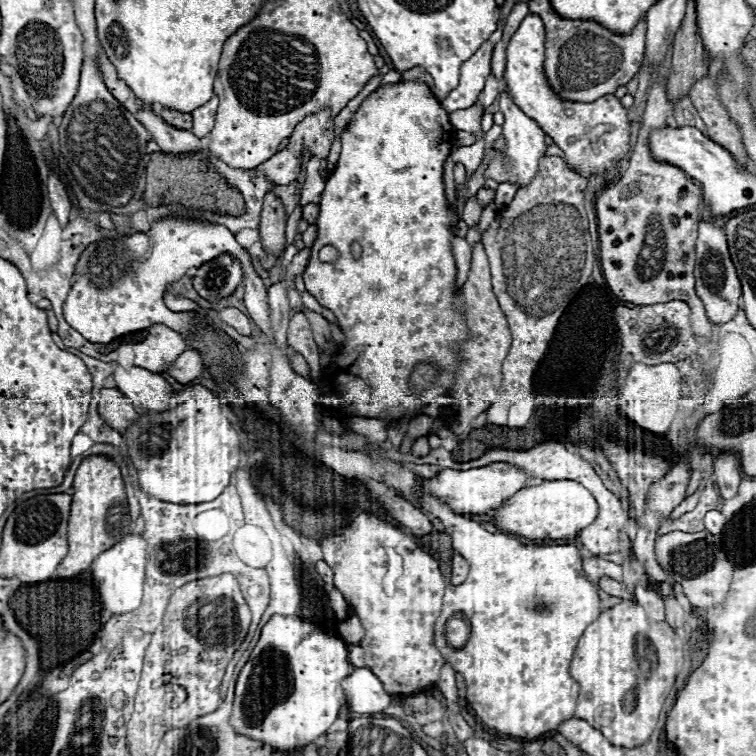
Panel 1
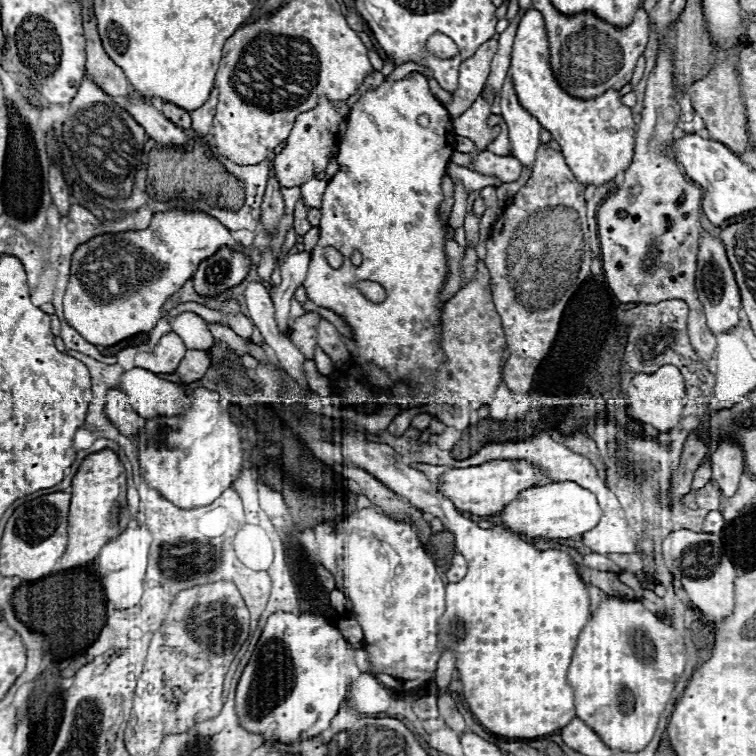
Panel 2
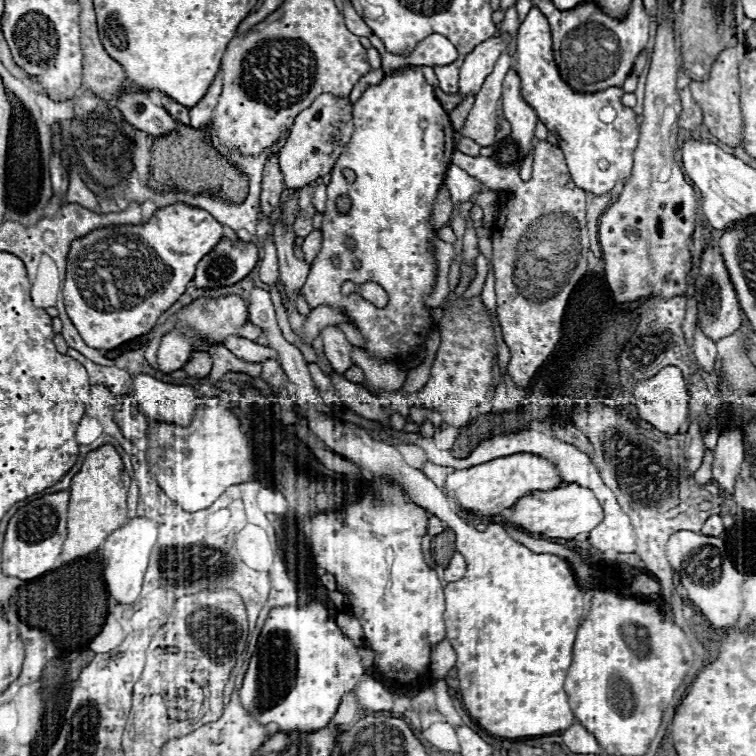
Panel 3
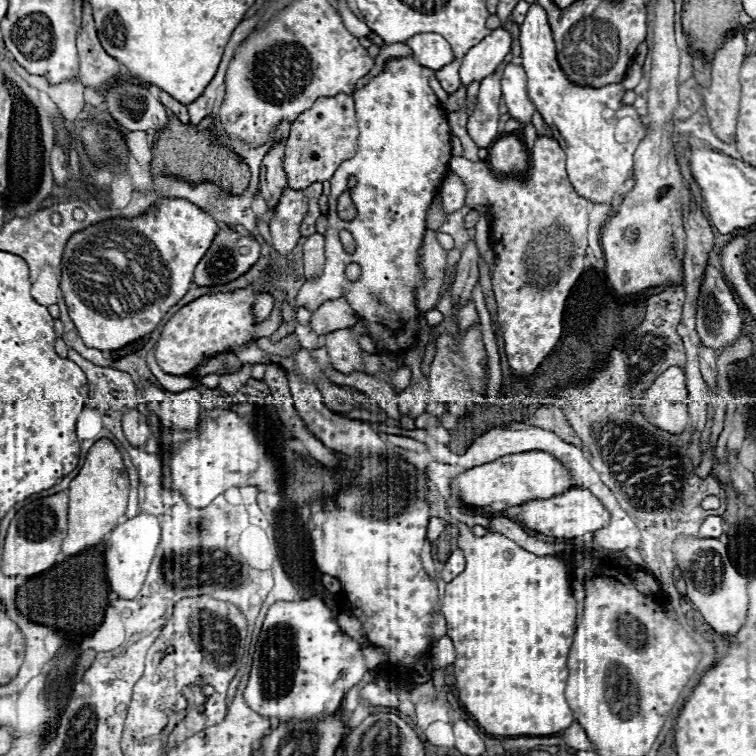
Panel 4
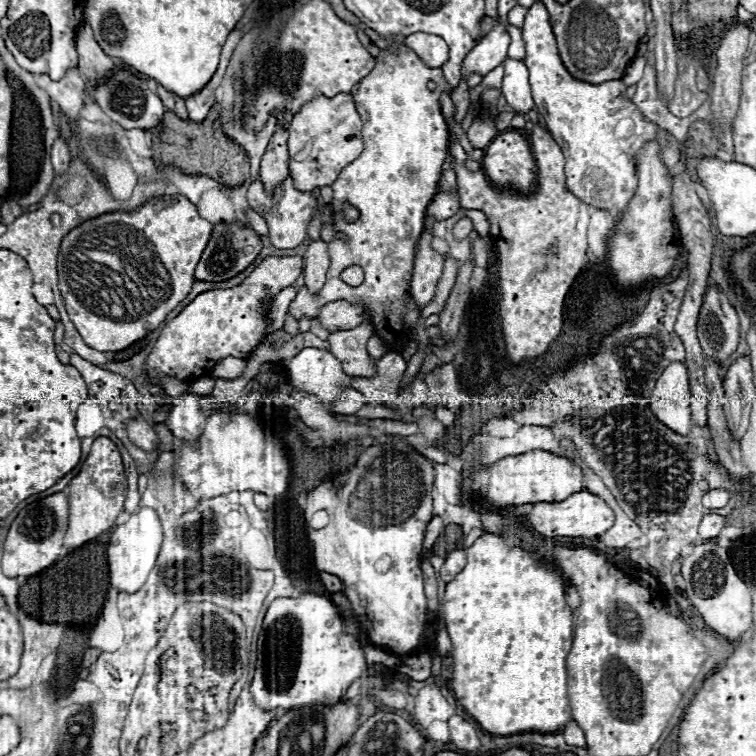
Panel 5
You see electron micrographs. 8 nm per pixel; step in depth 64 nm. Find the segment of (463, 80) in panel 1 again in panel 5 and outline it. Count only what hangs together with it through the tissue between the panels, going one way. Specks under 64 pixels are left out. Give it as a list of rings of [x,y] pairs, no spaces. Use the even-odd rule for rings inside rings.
[[[496,18],[494,28],[466,56],[462,64],[462,74],[466,78],[472,72],[488,74],[492,68],[502,64],[508,52],[508,44],[510,44],[510,34],[506,32],[506,24],[498,24],[498,18]]]

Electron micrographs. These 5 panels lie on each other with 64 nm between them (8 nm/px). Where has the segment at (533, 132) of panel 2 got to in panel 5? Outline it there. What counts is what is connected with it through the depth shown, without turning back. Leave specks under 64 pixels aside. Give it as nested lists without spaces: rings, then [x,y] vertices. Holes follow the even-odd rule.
[[[506,58],[502,62],[504,66],[504,82],[502,82],[502,94],[506,102],[518,112],[526,114],[534,108],[530,84],[528,84],[528,68],[522,60]]]

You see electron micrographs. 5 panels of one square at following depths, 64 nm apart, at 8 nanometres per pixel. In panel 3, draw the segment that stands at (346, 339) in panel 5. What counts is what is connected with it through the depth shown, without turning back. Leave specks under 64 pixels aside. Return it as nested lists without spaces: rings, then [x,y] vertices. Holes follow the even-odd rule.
[[[334,326],[324,328],[322,330],[322,342],[324,342],[326,358],[336,372],[346,372],[348,368],[354,366],[352,344],[346,340],[346,336],[340,328],[334,328]]]

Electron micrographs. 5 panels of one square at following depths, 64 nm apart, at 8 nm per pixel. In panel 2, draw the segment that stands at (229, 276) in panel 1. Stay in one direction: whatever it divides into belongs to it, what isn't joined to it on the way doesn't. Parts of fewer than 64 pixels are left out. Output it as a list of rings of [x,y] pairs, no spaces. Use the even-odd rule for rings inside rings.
[[[228,246],[220,248],[208,260],[202,260],[198,270],[194,272],[194,288],[200,294],[214,296],[224,290],[238,286],[250,272],[250,254],[240,250],[232,250]]]

